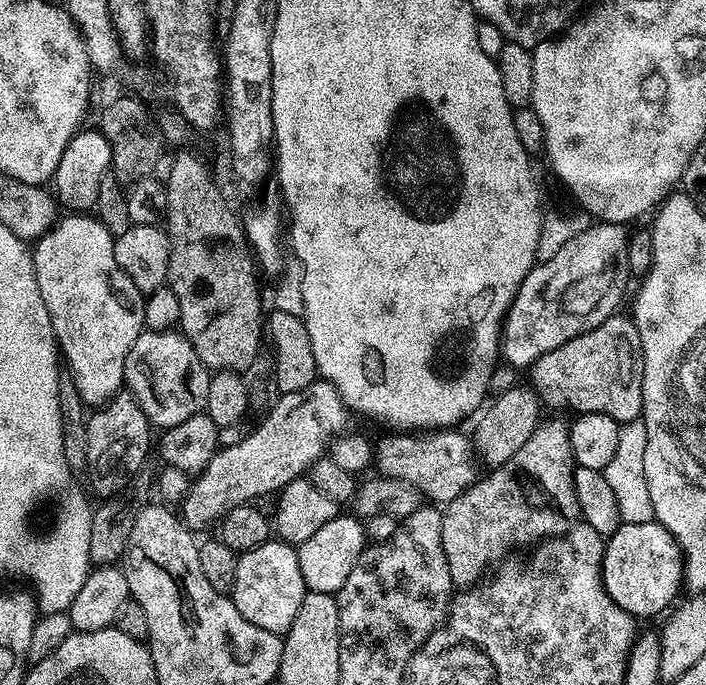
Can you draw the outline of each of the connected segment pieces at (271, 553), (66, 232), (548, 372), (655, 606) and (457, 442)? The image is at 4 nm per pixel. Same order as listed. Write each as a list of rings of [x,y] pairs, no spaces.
[[[270,538],[262,546],[238,555],[238,570],[234,570],[231,598],[238,614],[246,618],[246,622],[254,622],[254,626],[262,626],[262,630],[270,630],[283,637],[290,630],[294,618],[298,614],[298,606],[302,606],[302,598],[306,591],[299,569],[299,554],[293,545],[279,538]]]
[[[68,214],[65,217],[65,220],[58,221],[41,240],[39,237],[35,241],[31,249],[32,265],[36,271],[42,302],[46,302],[46,310],[50,314],[58,352],[66,365],[67,375],[74,378],[78,394],[81,395],[85,405],[95,410],[107,404],[125,387],[126,354],[130,354],[130,346],[134,346],[134,342],[138,342],[138,338],[146,330],[145,293],[140,292],[138,286],[134,286],[134,282],[126,278],[126,270],[118,266],[114,259],[114,237],[95,215]]]
[[[623,314],[606,318],[602,326],[539,356],[530,365],[531,372],[531,387],[547,407],[573,408],[576,414],[606,414],[619,425],[641,419],[644,374],[635,319],[627,320]]]
[[[621,523],[614,535],[607,537],[604,546],[604,588],[610,594],[610,598],[618,606],[622,606],[622,610],[626,610],[632,617],[641,618],[640,616],[656,616],[676,595],[680,592],[680,584],[682,588],[682,581],[684,580],[684,553],[680,550],[680,543],[674,539],[671,534],[666,531],[661,524],[625,524]]]
[[[437,429],[423,434],[411,434],[405,432],[396,432],[386,434],[388,436],[378,440],[374,446],[373,463],[375,471],[382,476],[388,476],[392,480],[402,481],[408,487],[415,489],[421,497],[427,501],[436,504],[447,504],[475,483],[476,474],[474,474],[474,461],[472,455],[472,442],[460,432],[459,429]]]

